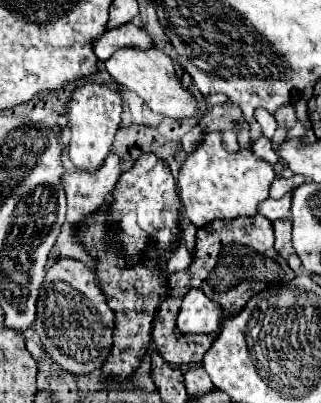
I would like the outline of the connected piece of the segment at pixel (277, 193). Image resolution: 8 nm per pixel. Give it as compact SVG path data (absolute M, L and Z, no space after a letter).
M293 175L291 179L275 177L275 181L271 183L271 197L273 199L281 199L287 191L293 191L295 187L299 187L303 183L305 183L305 177L297 177L297 175Z

